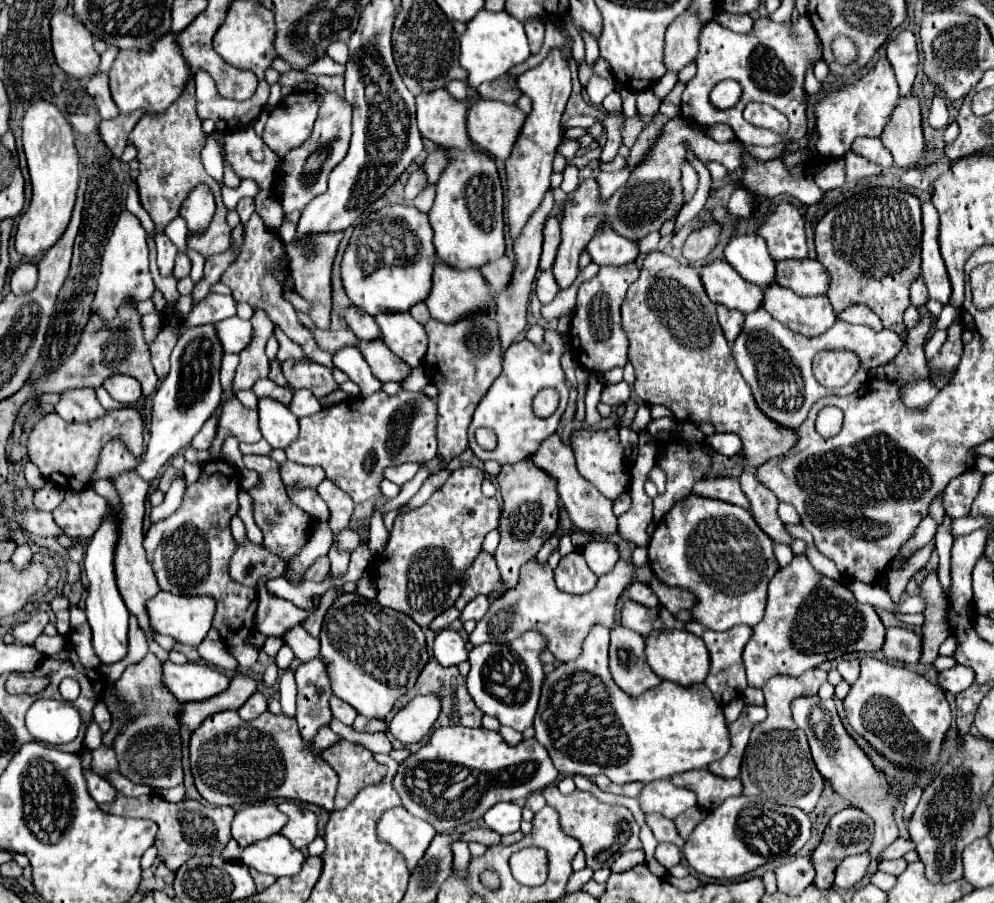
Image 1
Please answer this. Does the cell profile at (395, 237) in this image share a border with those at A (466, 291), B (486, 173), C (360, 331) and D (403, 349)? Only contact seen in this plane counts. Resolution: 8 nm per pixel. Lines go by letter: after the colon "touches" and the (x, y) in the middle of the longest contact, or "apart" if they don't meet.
A: touches (431, 280)
B: touches (432, 237)
C: touches (362, 309)
D: touches (390, 311)

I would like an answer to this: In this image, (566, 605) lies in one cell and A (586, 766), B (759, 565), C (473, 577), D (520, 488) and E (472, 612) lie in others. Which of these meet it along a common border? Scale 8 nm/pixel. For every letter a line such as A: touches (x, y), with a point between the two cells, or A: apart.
A: touches (582, 642)
B: touches (651, 570)
C: touches (499, 596)
D: touches (518, 573)
E: touches (486, 611)

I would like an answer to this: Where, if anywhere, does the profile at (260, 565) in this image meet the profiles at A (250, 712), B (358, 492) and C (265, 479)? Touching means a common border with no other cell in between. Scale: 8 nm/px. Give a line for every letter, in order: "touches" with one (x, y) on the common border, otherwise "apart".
A: apart
B: apart
C: touches (274, 554)

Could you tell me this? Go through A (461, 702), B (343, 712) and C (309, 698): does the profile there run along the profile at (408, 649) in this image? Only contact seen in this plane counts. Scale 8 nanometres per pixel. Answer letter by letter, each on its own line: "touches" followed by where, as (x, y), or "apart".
A: touches (417, 678)
B: touches (346, 702)
C: touches (327, 674)

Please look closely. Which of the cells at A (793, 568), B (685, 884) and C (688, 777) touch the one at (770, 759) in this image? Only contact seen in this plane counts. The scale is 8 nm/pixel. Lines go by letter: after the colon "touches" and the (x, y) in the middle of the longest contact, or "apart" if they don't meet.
A: touches (789, 675)
B: apart
C: touches (741, 784)

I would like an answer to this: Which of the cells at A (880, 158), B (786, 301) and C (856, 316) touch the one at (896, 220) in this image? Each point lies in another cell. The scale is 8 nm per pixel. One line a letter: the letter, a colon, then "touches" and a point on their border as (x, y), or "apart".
A: apart
B: touches (830, 304)
C: touches (868, 308)

